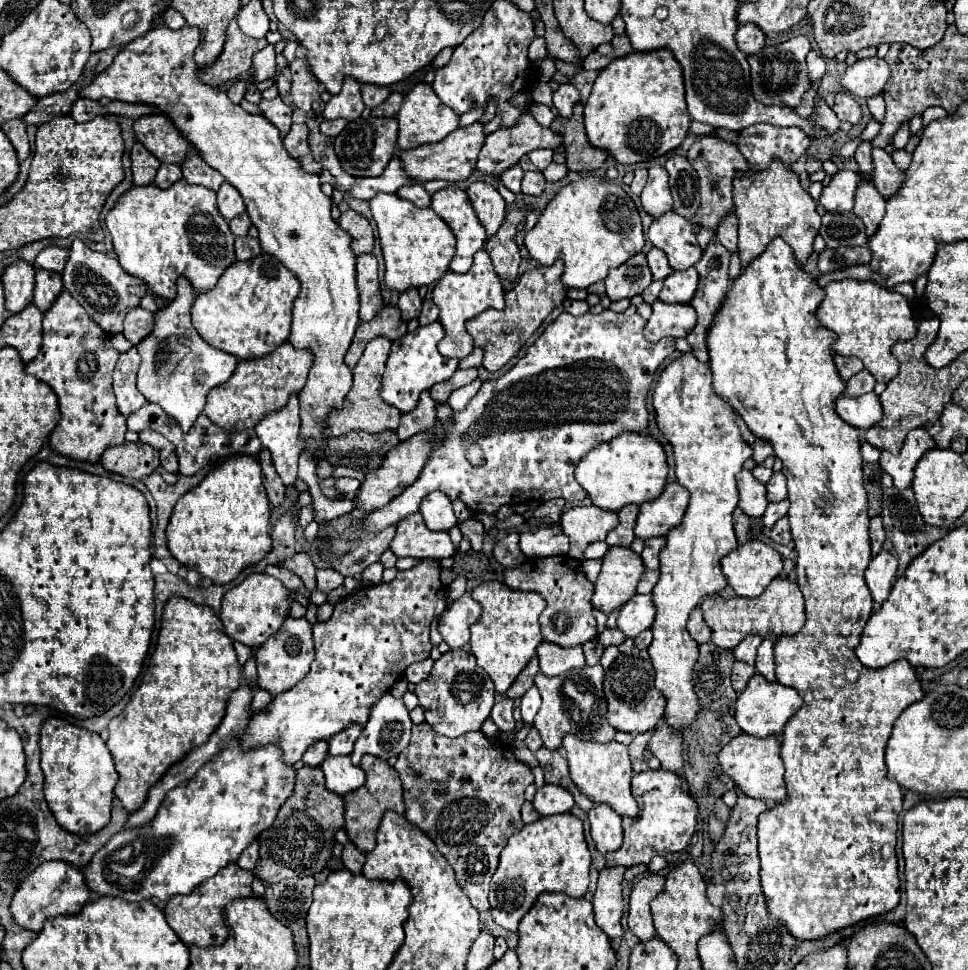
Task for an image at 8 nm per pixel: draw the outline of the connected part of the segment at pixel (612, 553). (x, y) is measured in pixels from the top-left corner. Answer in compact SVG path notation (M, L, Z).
M611 547L607 551L607 555L603 557L603 567L595 581L593 607L609 615L613 609L619 609L621 605L625 605L635 595L635 587L643 575L643 571L645 571L645 565L641 563L641 557L637 553L633 553L629 547Z

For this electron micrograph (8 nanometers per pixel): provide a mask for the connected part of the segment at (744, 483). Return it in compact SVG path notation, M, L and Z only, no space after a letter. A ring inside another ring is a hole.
M743 469L737 473L737 489L739 489L739 507L749 517L761 517L767 507L765 485L759 483L751 471Z

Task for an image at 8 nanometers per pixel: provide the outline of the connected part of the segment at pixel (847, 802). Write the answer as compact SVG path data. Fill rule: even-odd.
M773 239L773 243L765 249L763 255L753 259L749 267L743 269L743 273L733 281L729 295L715 315L713 327L709 329L707 335L707 347L709 347L709 365L713 371L713 387L715 391L743 417L747 427L753 431L755 437L765 439L773 445L775 455L783 463L783 475L787 477L787 487L789 487L789 523L791 523L791 533L795 541L795 551L797 551L797 585L805 597L805 607L807 607L807 621L803 629L797 635L791 637L779 637L775 643L775 677L781 685L789 685L799 695L803 697L803 707L799 713L787 721L783 729L783 747L781 747L781 757L785 761L785 781L787 781L787 801L779 803L773 809L767 809L765 813L759 815L759 859L761 859L761 889L767 901L767 913L771 919L781 921L787 931L795 939L823 939L829 937L831 933L837 933L839 929L845 929L849 925L855 925L859 921L865 921L869 917L885 915L893 911L899 905L899 875L897 875L897 857L895 857L895 841L897 841L897 821L899 813L903 809L903 793L901 787L895 781L887 779L887 767L885 767L885 745L889 741L891 729L895 719L915 701L923 699L921 685L915 677L913 667L903 659L893 663L891 667L885 669L867 669L859 663L855 657L855 647L861 639L863 627L869 621L873 613L873 599L869 593L869 587L863 579L863 571L867 569L871 561L871 547L869 547L869 515L867 515L867 493L863 487L863 459L859 453L861 439L859 439L859 429L853 429L853 425L845 423L837 411L835 411L835 401L837 397L845 391L845 383L837 373L835 361L833 361L833 341L835 335L833 331L825 329L817 321L817 307L823 301L823 289L817 285L817 281L805 273L793 253L791 247L783 243L783 239Z

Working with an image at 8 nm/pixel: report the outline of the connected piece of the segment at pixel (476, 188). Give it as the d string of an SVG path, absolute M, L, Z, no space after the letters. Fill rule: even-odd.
M477 181L477 183L469 185L467 195L469 195L471 207L477 213L487 235L489 237L495 235L499 231L503 219L505 219L505 201L499 195L499 191L489 183Z

